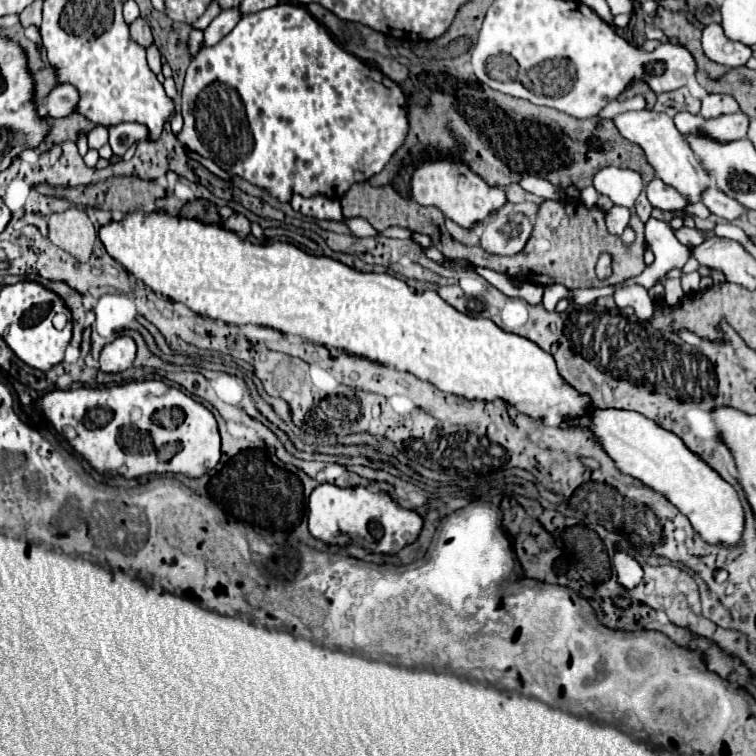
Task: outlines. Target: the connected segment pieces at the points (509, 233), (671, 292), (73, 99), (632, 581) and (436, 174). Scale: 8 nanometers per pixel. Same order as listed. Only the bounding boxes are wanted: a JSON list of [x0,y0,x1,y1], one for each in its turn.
[[481,214,533,256],[665,278,683,304],[45,84,79,118],[613,548,643,588],[411,160,507,230]]

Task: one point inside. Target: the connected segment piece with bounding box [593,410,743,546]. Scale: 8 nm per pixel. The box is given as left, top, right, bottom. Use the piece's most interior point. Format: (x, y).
(659, 459)

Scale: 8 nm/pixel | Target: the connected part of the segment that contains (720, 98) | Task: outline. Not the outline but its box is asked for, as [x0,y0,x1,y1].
[701,94,739,118]

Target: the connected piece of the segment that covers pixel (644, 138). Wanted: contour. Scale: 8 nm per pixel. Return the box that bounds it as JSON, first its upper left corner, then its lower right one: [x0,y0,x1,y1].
[613,110,713,202]

